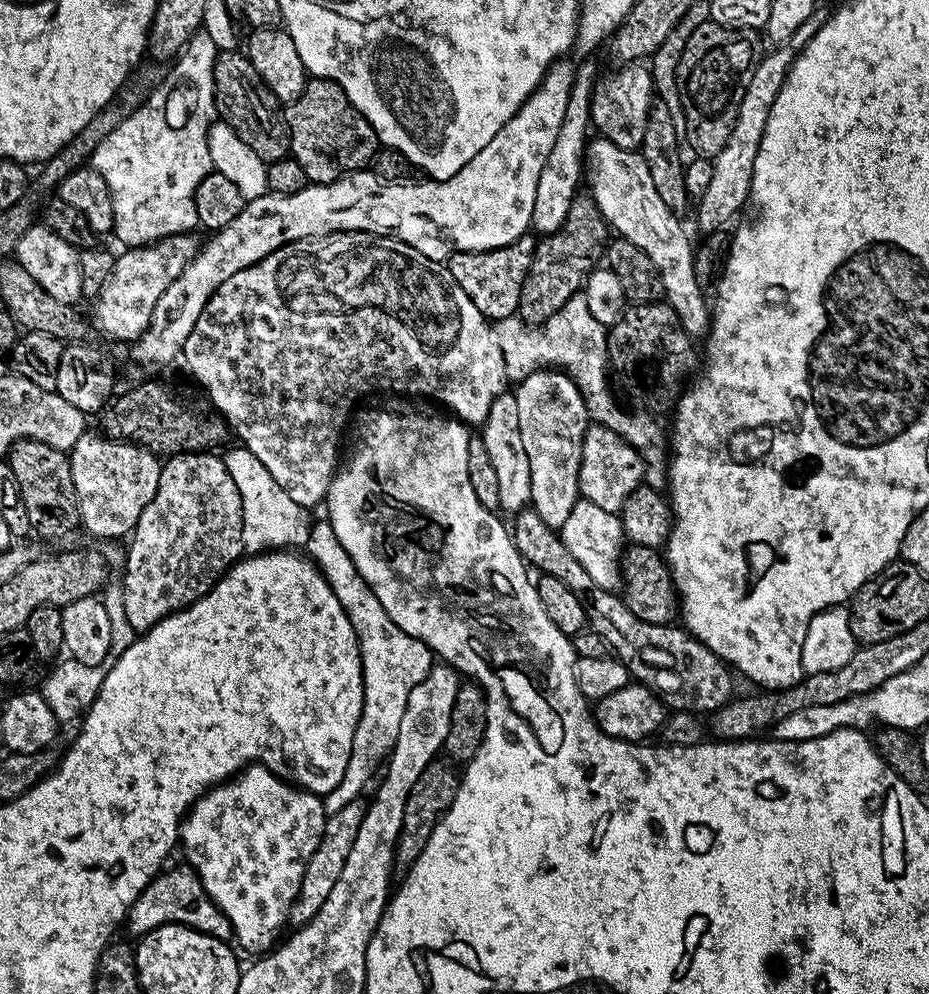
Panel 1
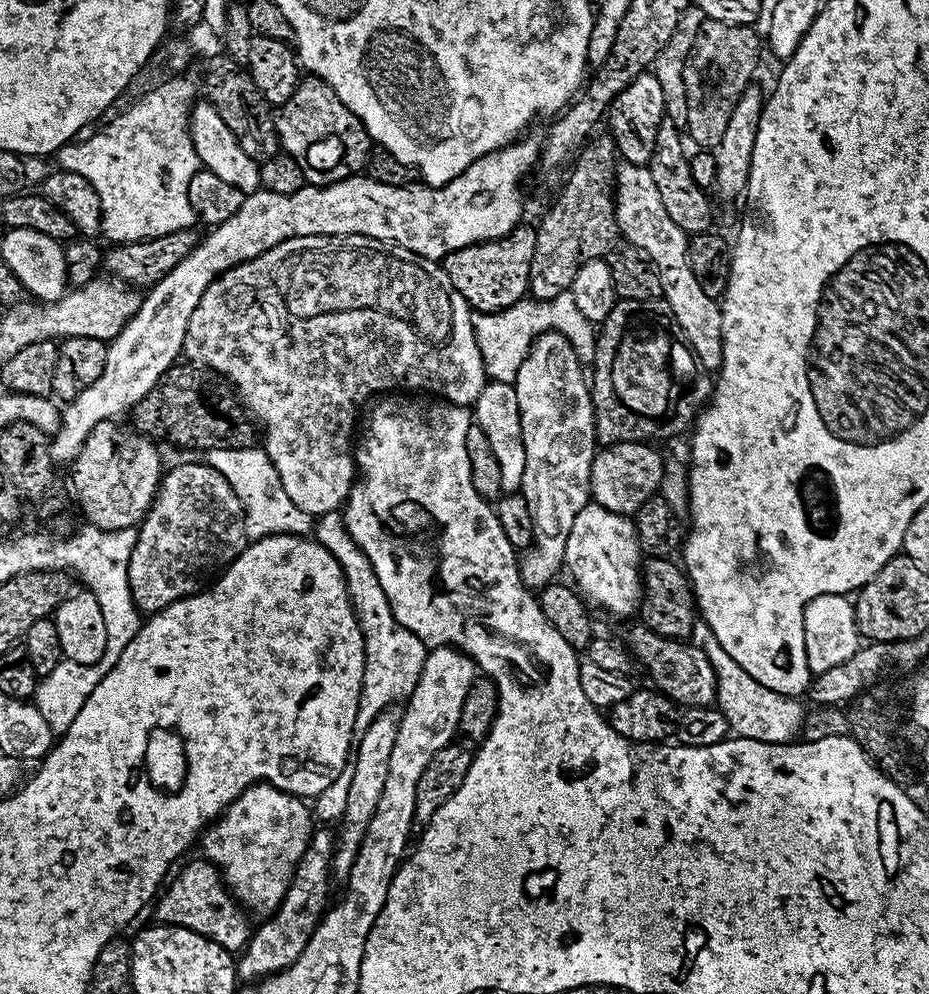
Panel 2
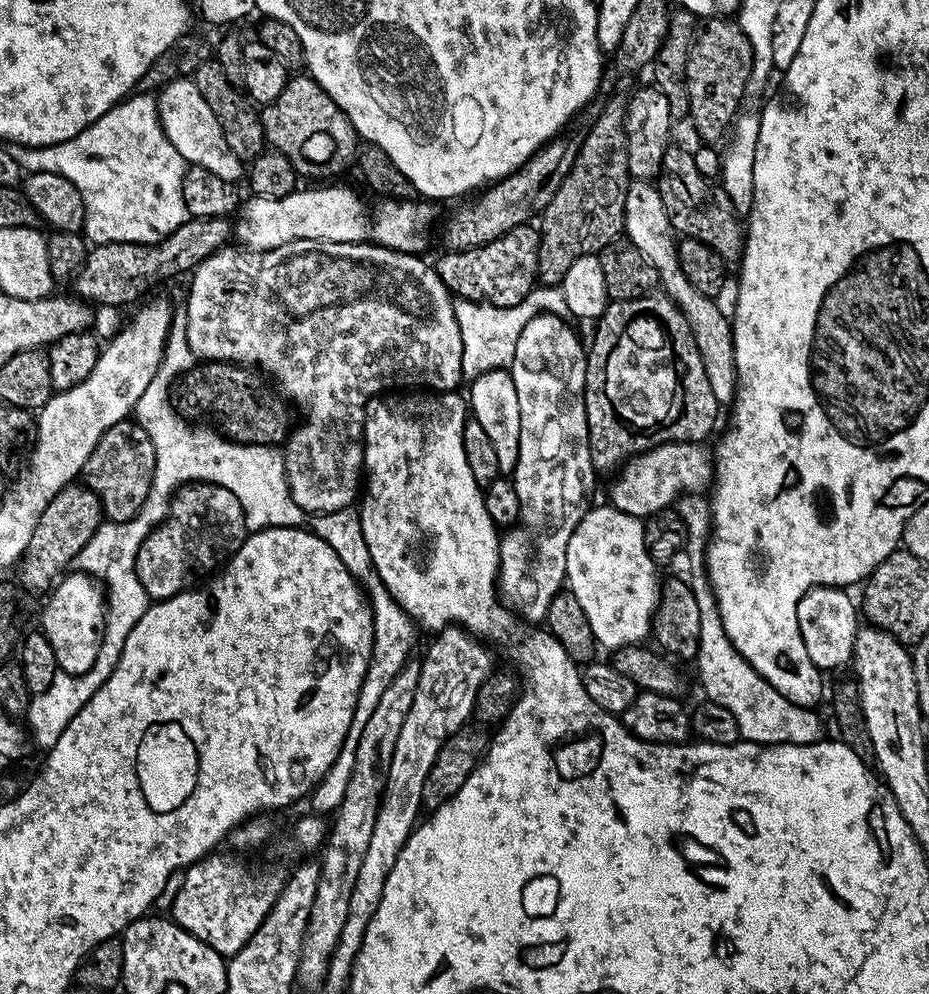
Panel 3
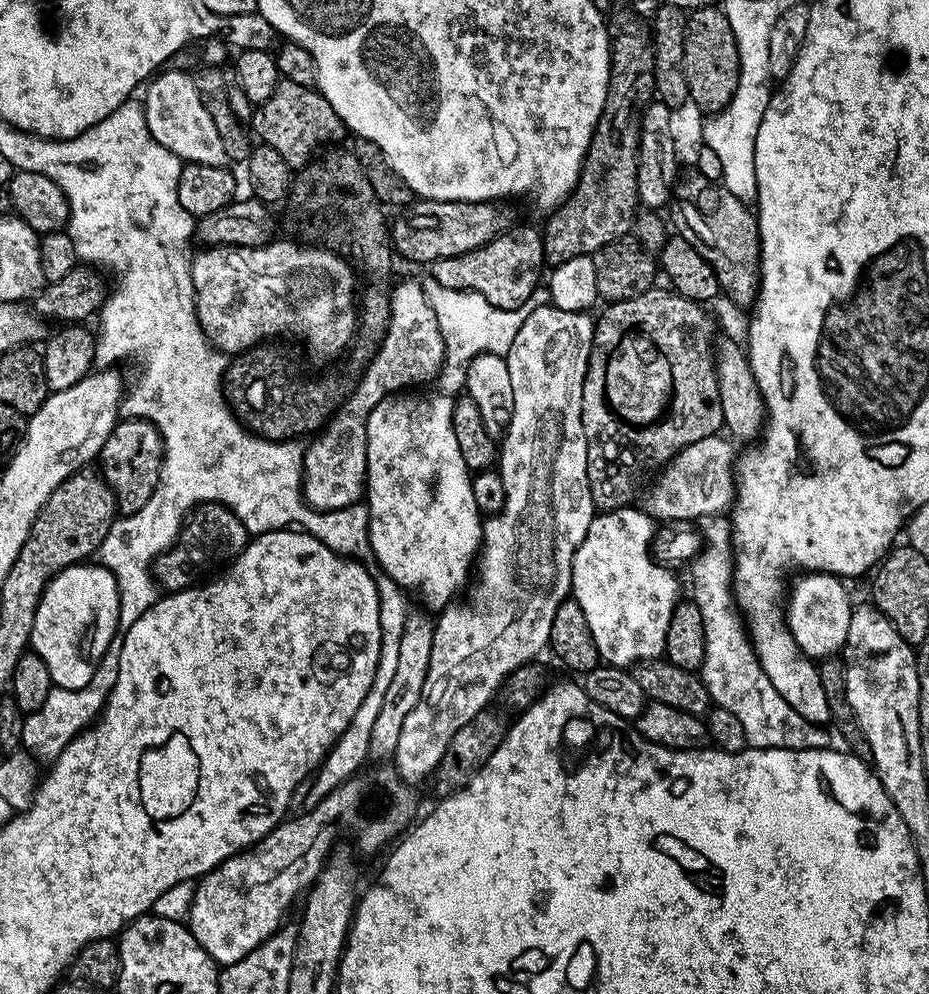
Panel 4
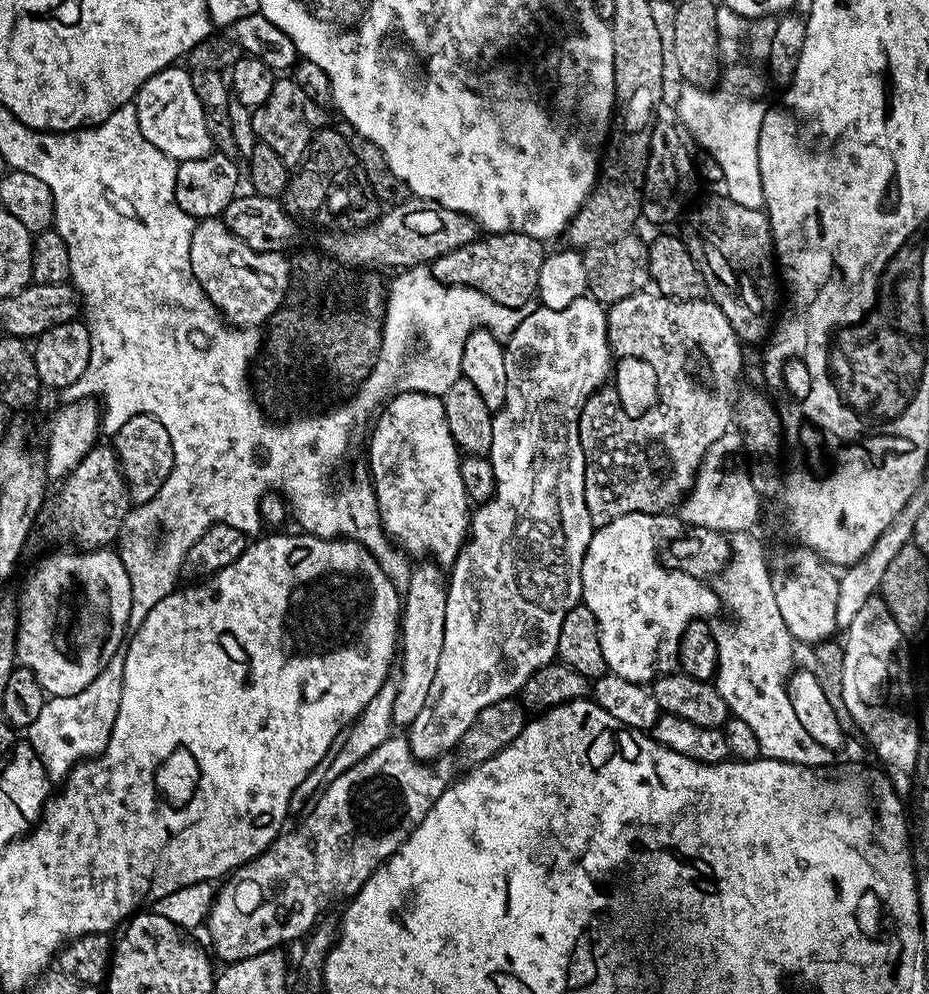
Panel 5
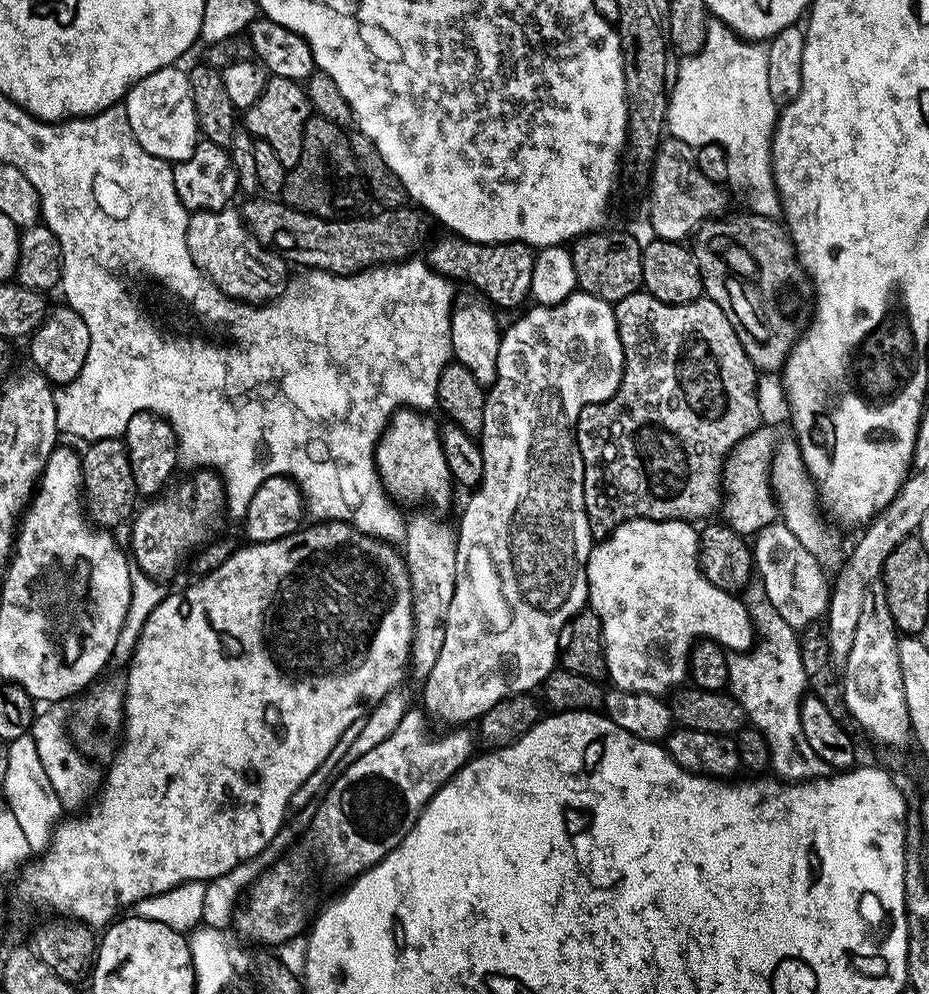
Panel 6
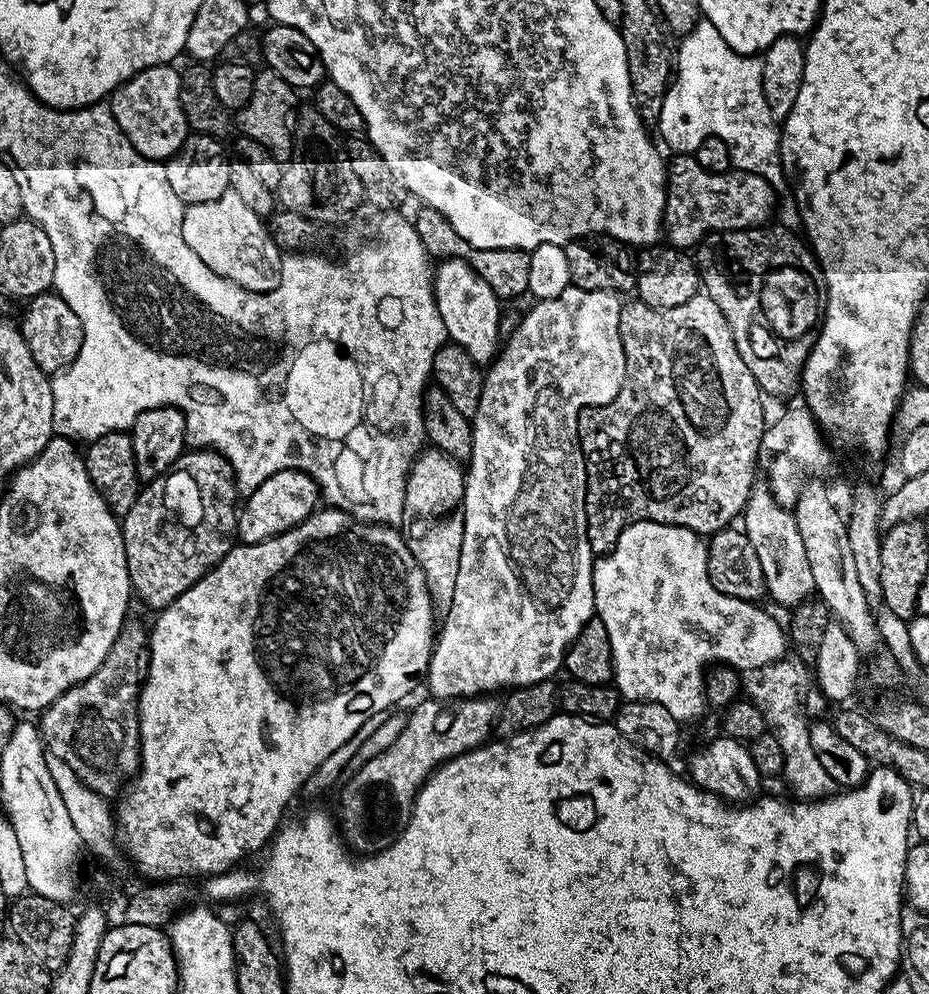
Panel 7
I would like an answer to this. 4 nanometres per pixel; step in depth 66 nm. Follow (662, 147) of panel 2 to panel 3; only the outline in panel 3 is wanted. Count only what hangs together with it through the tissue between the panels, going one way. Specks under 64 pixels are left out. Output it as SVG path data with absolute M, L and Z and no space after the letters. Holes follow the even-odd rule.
M669 146L662 158L658 189L670 222L681 237L689 236L706 242L706 246L713 248L723 258L725 265L732 266L744 255L746 232L724 187L716 185L715 188L714 185L711 179L698 172L695 158L689 149Z

